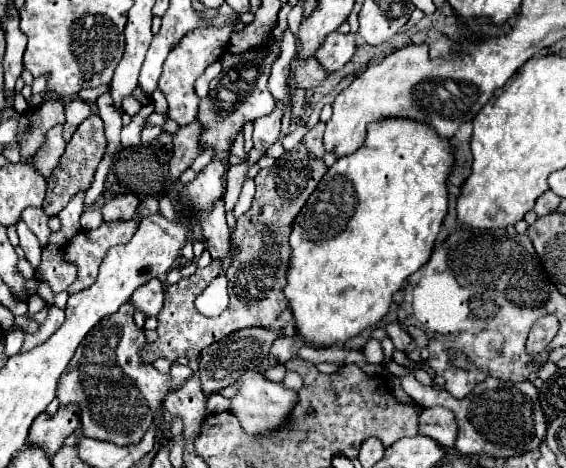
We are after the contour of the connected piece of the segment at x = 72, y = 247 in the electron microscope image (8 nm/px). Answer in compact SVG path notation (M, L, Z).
M136 217L130 221L102 223L94 231L78 231L64 247L66 259L78 265L78 279L68 287L68 293L78 293L88 289L98 275L98 267L106 251L114 245L128 243L138 229Z

